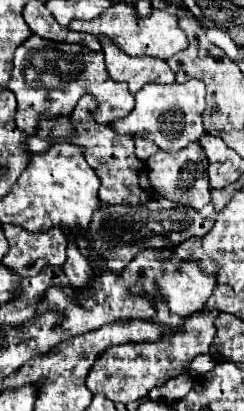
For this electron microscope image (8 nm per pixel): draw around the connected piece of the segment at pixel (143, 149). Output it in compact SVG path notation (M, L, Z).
M142 138L134 140L134 148L136 148L136 158L142 158L142 162L146 162L152 154L158 152L158 150L150 144L150 140L142 140Z

